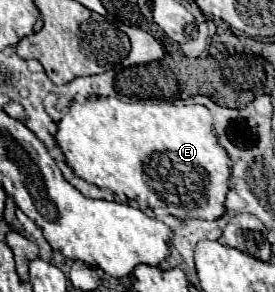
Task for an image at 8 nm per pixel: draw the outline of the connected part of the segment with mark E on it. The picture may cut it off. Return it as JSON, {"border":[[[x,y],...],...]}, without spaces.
{"border":[[[93,96],[85,102],[73,100],[69,110],[57,122],[55,142],[75,176],[99,188],[107,188],[113,194],[125,194],[135,202],[147,202],[151,208],[165,208],[177,218],[215,220],[225,212],[223,200],[229,190],[229,158],[227,152],[217,144],[211,114],[205,106],[175,106],[173,102],[157,98],[121,102],[117,98]]]}

